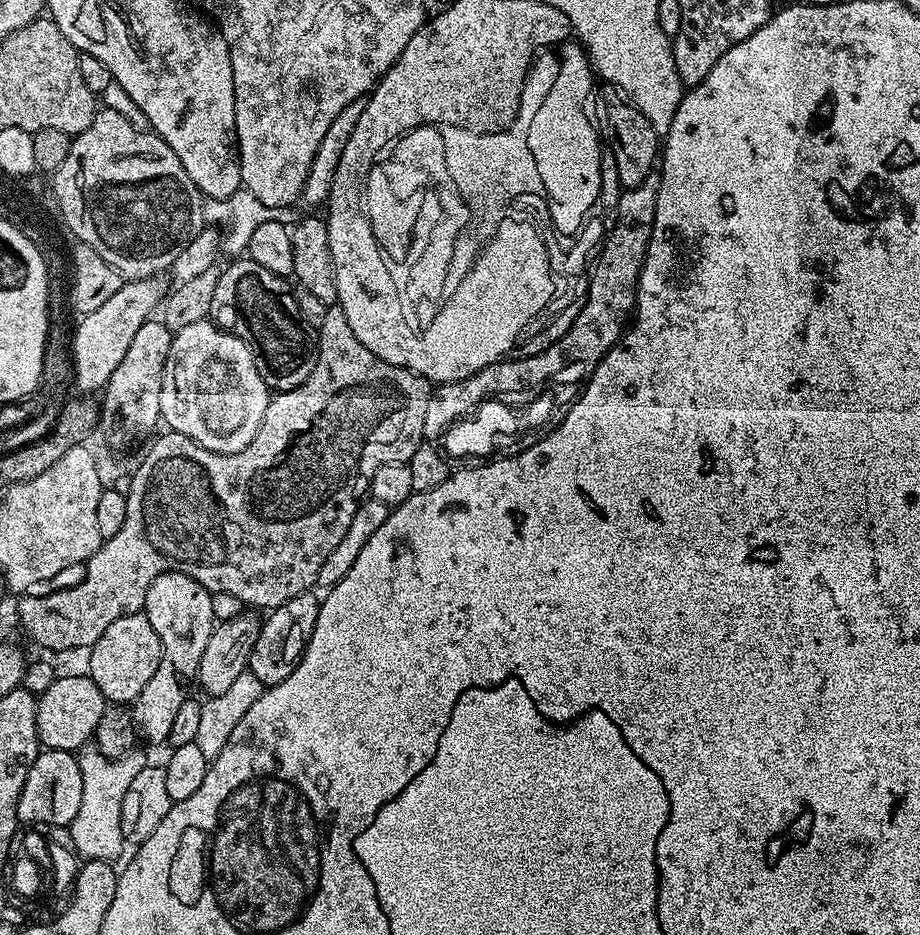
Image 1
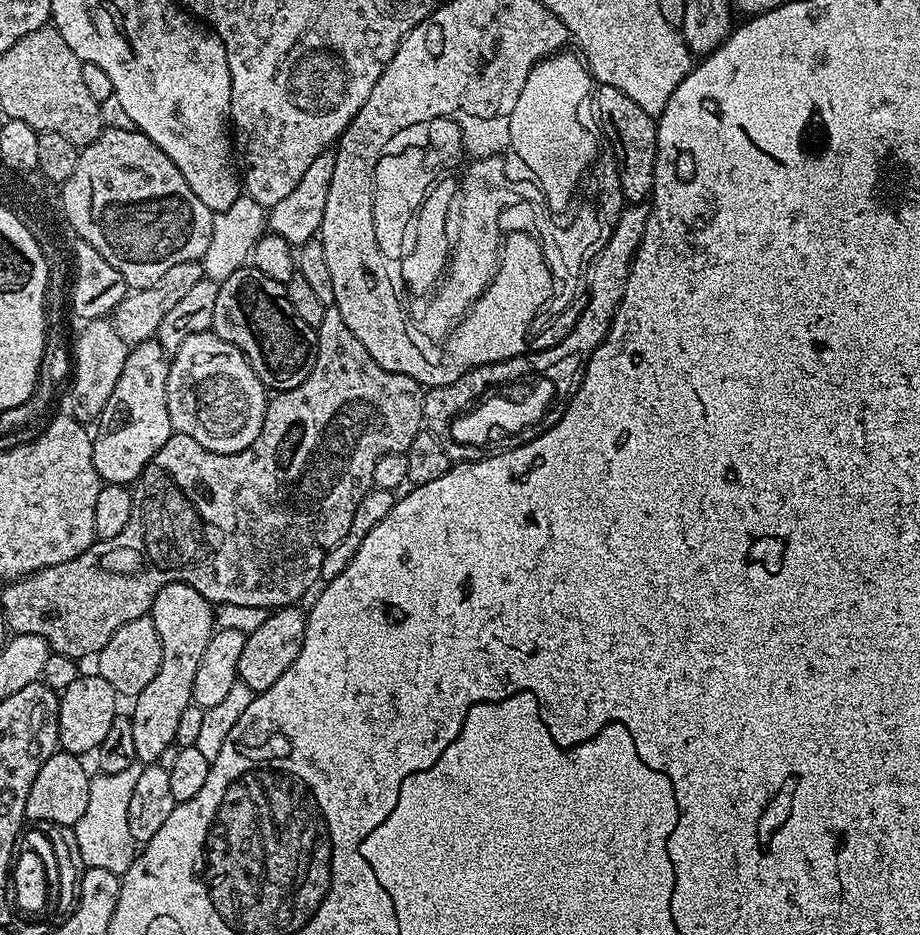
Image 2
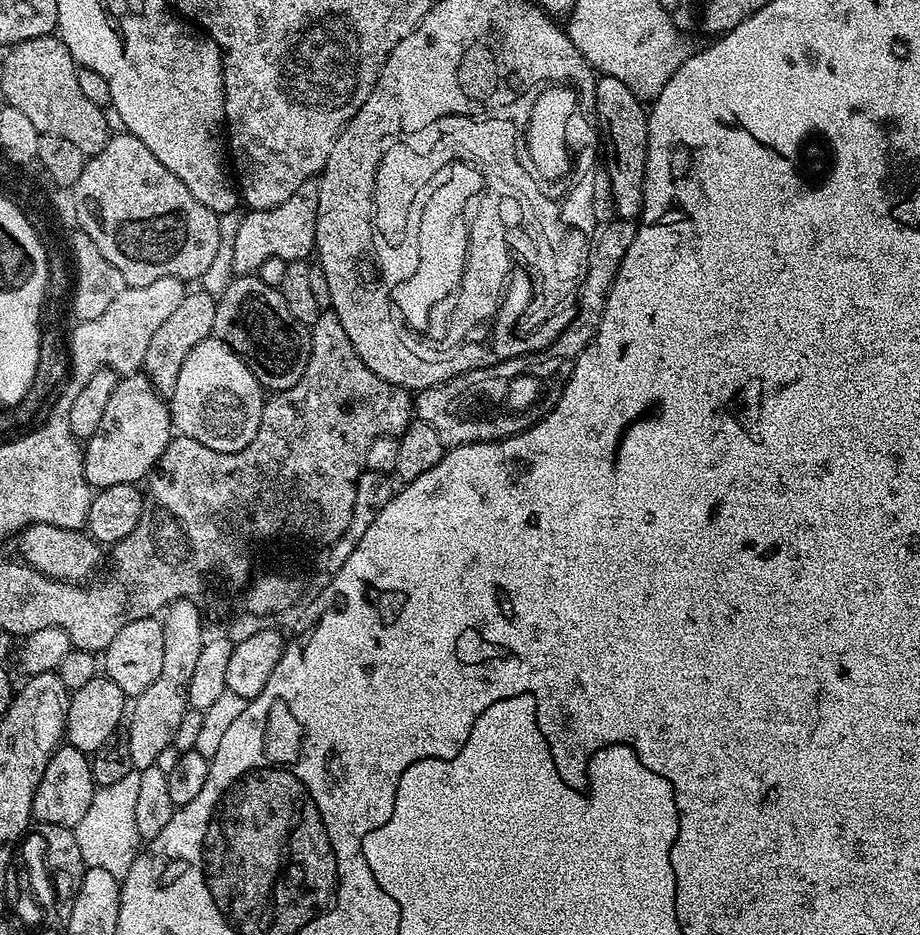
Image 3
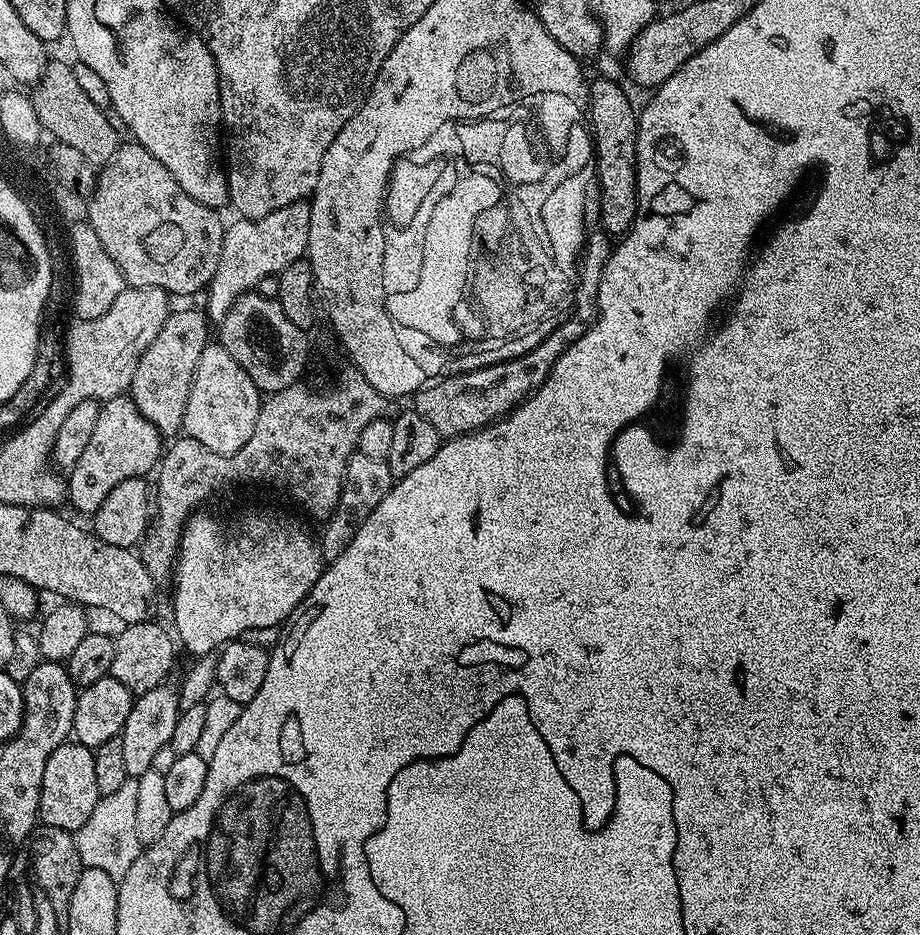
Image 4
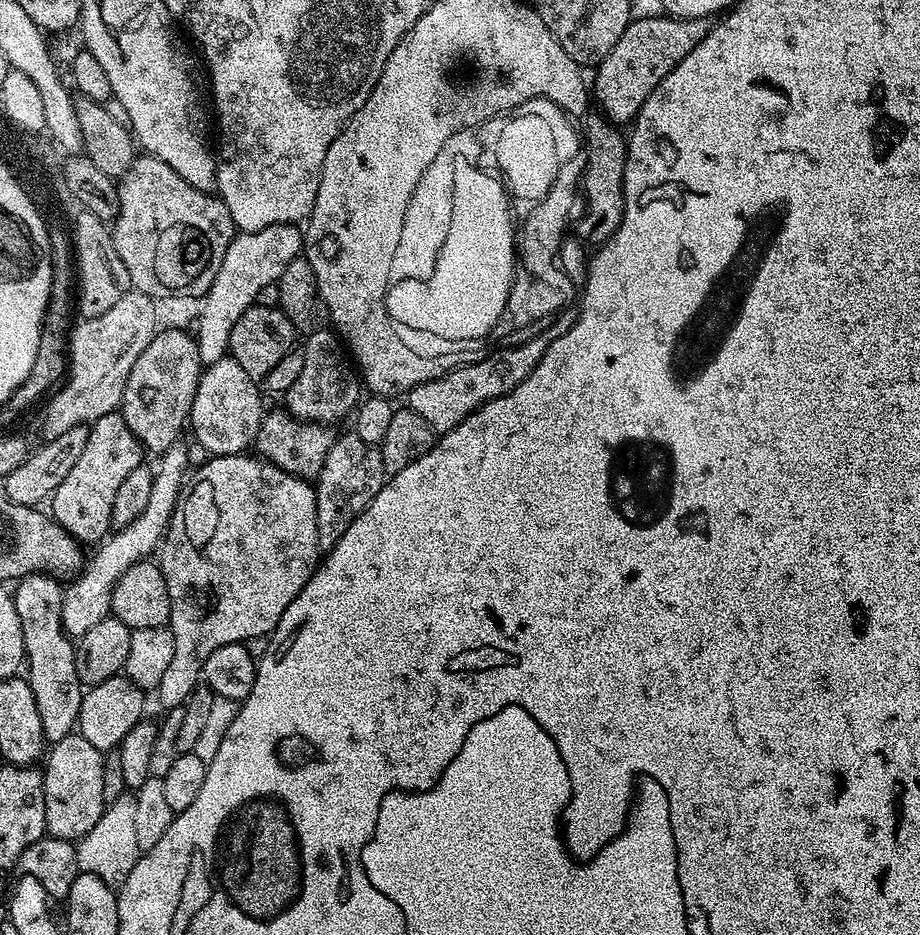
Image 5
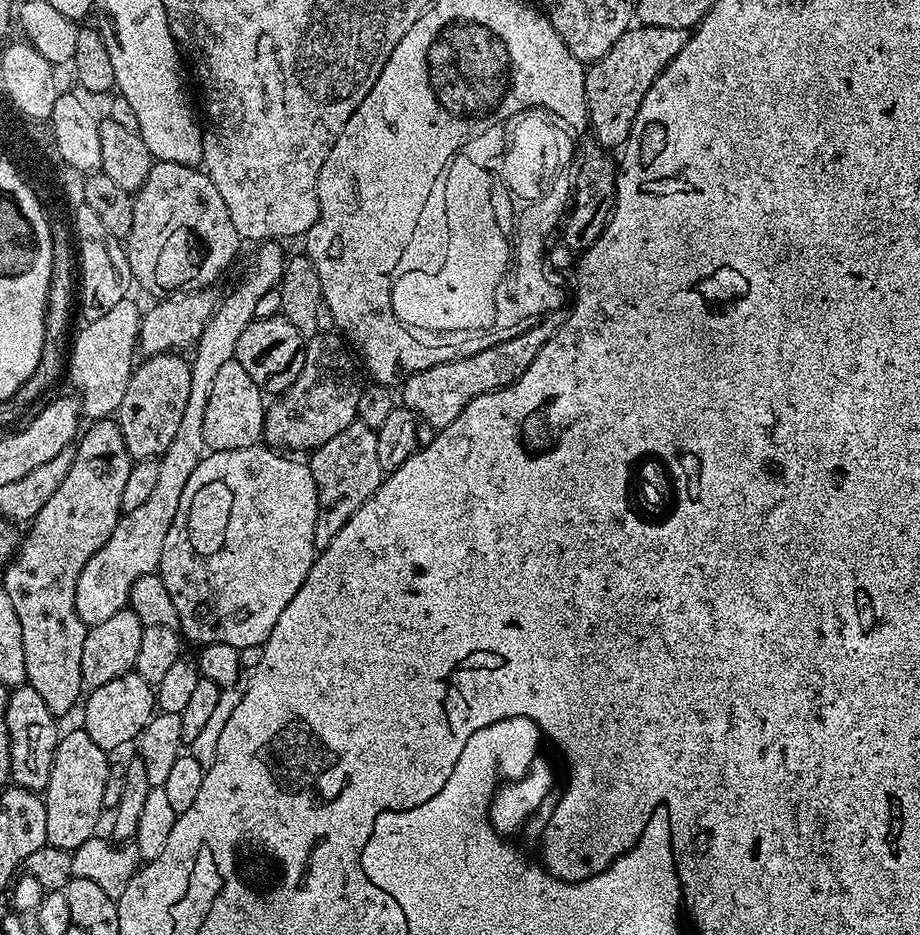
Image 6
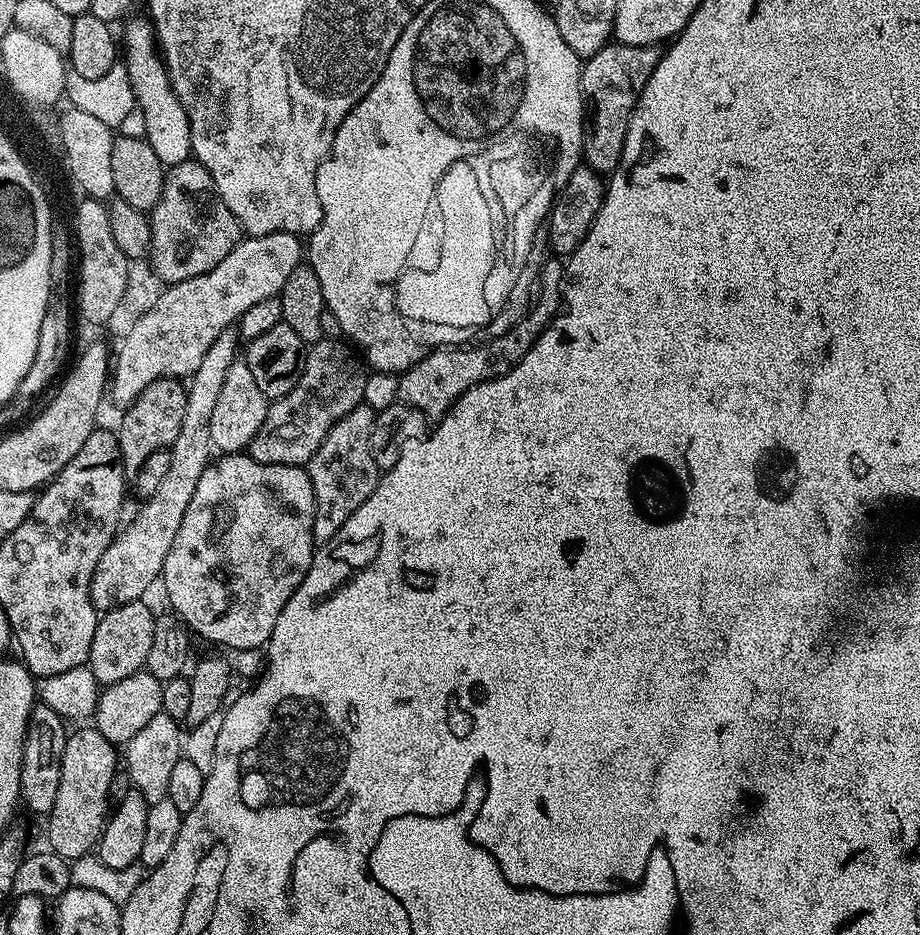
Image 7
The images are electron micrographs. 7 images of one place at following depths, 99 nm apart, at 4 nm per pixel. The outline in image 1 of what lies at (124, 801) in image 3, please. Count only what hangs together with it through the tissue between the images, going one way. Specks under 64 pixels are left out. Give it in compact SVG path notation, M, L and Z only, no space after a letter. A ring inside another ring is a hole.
M94 746L85 747L78 759L82 770L82 806L78 806L78 814L74 814L74 822L70 825L75 855L84 860L116 862L126 851L122 838L122 798L126 798L126 790L130 790L130 782L134 782L138 770L145 768L146 760L140 750L111 760Z

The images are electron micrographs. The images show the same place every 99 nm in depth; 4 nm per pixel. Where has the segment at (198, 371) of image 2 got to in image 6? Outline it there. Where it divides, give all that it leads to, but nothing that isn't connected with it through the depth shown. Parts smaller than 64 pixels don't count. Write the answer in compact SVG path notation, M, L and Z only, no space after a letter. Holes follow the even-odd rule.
M237 360L226 362L218 369L214 384L210 386L210 396L206 398L206 414L202 418L202 438L205 449L242 450L251 444L261 443L266 419L266 396L260 387L242 370Z

